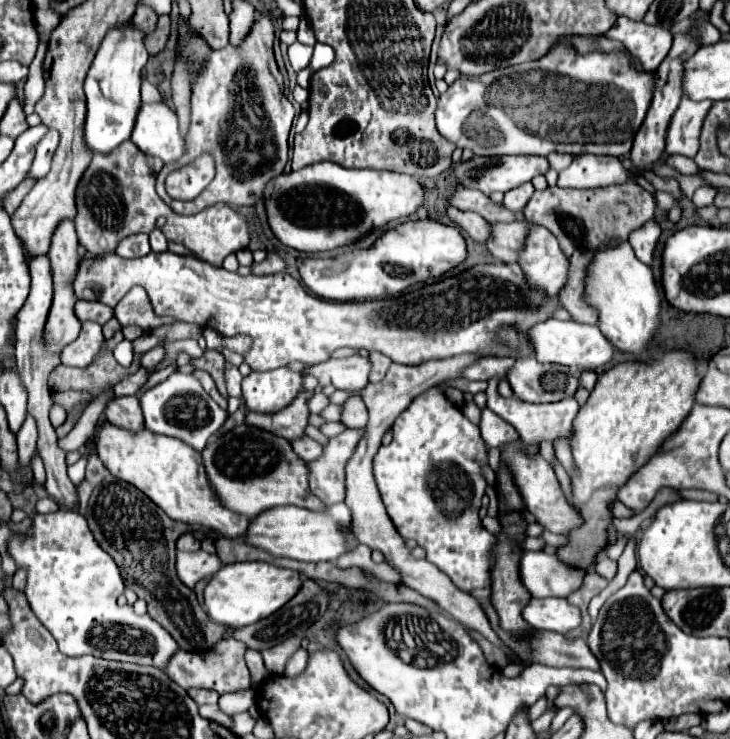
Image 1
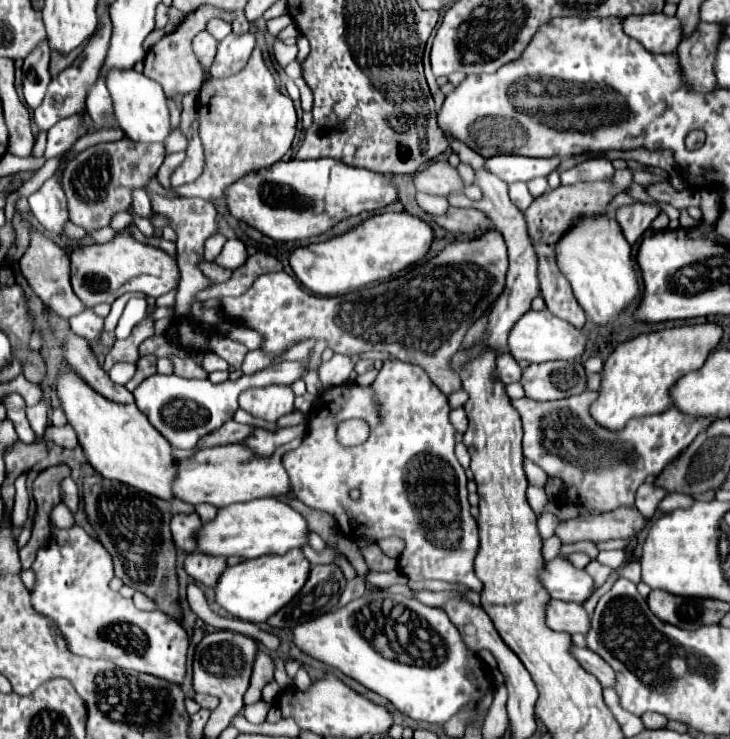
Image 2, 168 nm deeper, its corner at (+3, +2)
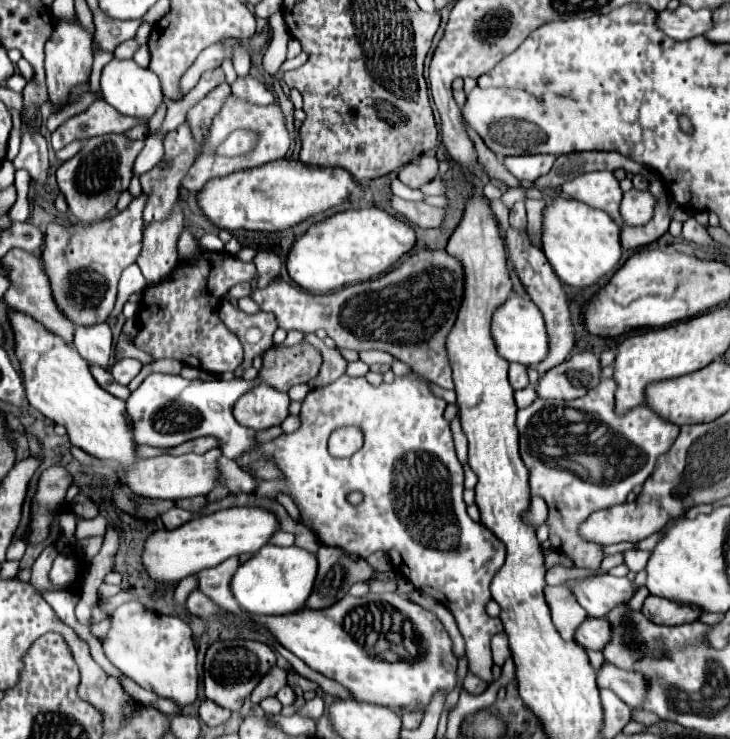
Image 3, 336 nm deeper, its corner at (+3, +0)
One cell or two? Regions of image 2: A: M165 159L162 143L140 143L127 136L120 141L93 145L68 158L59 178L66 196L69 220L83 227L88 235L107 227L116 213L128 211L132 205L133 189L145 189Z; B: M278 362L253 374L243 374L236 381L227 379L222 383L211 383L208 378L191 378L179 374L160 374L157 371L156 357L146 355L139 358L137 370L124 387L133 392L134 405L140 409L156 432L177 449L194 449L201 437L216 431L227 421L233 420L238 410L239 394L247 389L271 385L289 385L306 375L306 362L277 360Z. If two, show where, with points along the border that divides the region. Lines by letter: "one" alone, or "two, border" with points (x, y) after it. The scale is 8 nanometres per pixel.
A: one
B: two, border (158, 372), (147, 376), (131, 391)

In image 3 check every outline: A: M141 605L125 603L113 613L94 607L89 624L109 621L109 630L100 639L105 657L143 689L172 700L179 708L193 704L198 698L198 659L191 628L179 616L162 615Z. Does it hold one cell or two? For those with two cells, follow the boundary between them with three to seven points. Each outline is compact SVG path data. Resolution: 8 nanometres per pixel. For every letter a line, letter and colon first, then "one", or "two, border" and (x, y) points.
A: one

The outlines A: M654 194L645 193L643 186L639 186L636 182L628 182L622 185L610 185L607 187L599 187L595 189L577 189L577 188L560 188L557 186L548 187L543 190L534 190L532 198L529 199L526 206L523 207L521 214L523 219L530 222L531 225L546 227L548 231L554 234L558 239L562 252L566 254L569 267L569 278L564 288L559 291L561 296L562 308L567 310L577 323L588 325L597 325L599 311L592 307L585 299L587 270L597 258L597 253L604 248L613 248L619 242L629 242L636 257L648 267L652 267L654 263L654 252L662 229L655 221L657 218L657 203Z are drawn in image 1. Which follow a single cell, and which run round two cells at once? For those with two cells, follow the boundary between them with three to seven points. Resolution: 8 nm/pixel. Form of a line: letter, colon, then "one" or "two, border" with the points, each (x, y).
A: two, border (654, 220), (650, 219), (636, 229), (628, 237), (629, 241)

